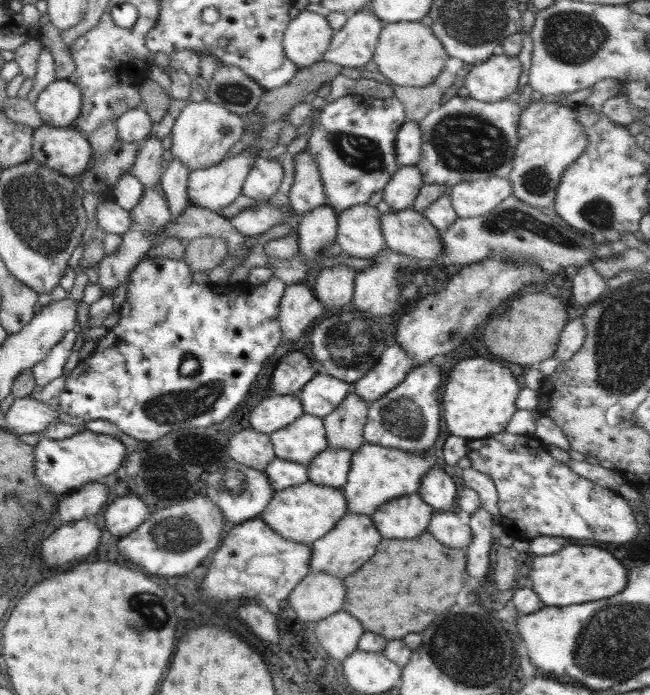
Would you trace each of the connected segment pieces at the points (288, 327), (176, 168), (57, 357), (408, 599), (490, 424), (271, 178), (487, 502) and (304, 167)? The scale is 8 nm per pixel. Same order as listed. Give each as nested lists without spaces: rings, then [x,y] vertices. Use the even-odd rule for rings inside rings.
[[[306,281],[285,288],[279,305],[278,323],[282,336],[288,342],[296,342],[302,336],[307,336],[311,327],[324,315],[321,303]]]
[[[178,158],[168,162],[165,167],[161,178],[162,192],[164,192],[168,210],[174,219],[178,218],[182,210],[186,210],[189,205],[188,175],[190,170]]]
[[[74,330],[66,332],[58,345],[52,348],[50,355],[33,366],[32,372],[38,386],[44,387],[64,374],[64,364],[73,351],[76,337],[77,333]]]
[[[428,531],[414,540],[382,540],[376,554],[360,570],[343,578],[346,606],[342,608],[350,612],[364,630],[387,640],[400,640],[408,632],[424,632],[438,614],[456,604],[456,594],[464,586],[464,566],[466,562],[460,550],[442,546]]]
[[[466,358],[448,374],[441,402],[444,422],[451,435],[467,440],[490,437],[506,430],[510,418],[517,412],[516,399],[521,387],[510,369],[488,358]]]
[[[267,154],[254,157],[254,164],[244,181],[241,194],[256,201],[268,200],[276,194],[284,178],[280,161],[268,157]]]
[[[471,466],[463,470],[462,482],[479,494],[481,507],[494,516],[493,524],[499,524],[502,517],[500,517],[498,508],[498,493],[490,475],[484,474]]]
[[[306,148],[294,156],[294,183],[289,191],[289,204],[300,216],[327,204],[318,166]]]

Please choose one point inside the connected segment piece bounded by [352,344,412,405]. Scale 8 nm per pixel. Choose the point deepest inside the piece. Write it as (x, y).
(393, 365)

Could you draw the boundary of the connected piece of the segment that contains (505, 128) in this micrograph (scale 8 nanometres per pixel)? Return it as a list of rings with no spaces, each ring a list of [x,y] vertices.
[[[468,97],[446,98],[438,110],[431,110],[419,123],[421,159],[415,164],[425,184],[455,184],[490,177],[506,178],[518,145],[521,108],[514,97],[482,102]]]

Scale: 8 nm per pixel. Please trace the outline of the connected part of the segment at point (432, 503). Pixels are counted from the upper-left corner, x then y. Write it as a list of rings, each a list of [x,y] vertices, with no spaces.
[[[440,466],[430,467],[418,487],[420,498],[433,512],[438,510],[453,511],[458,497],[454,478],[450,477]]]

